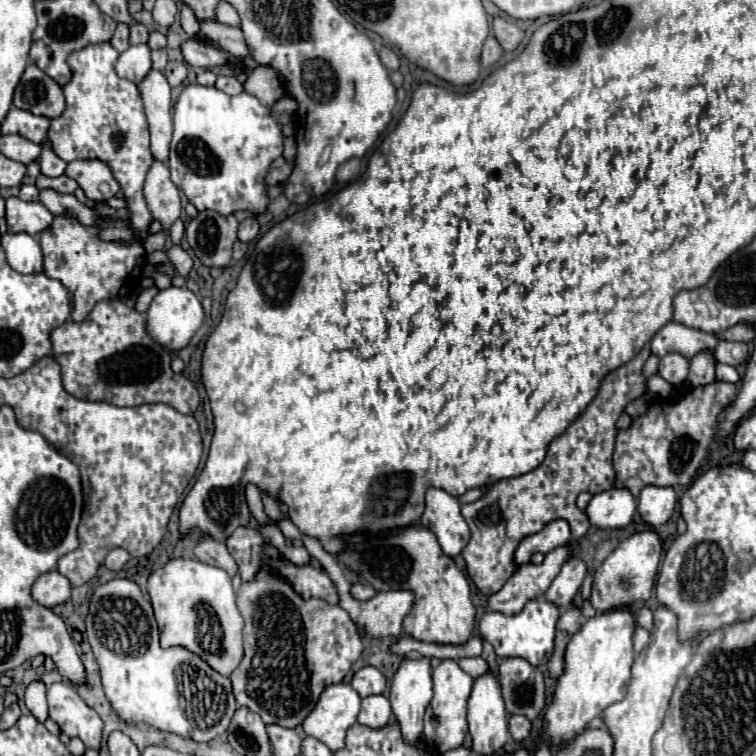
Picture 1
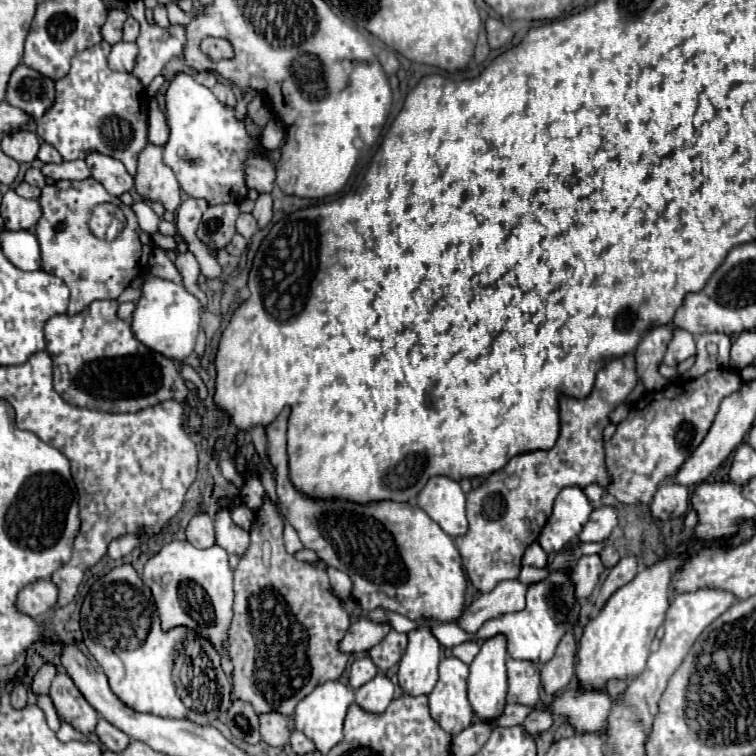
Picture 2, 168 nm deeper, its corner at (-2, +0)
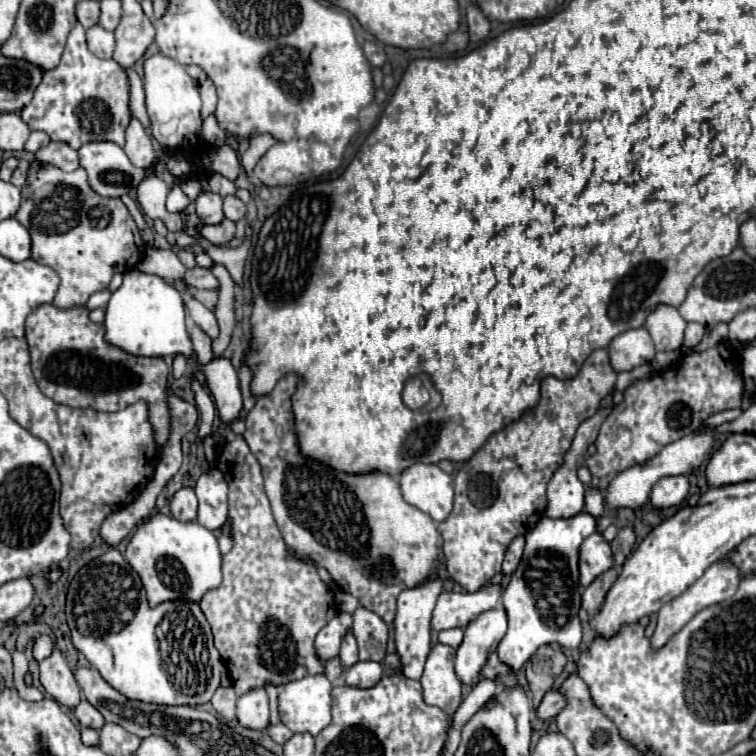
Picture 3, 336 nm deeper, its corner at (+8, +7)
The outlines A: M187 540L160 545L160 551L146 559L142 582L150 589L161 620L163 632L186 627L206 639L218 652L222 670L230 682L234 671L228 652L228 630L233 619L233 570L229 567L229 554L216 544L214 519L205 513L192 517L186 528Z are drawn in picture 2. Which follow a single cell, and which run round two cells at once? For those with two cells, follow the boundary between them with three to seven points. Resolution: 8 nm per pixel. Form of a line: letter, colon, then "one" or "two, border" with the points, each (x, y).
A: two, border (186, 540), (199, 548), (216, 544)

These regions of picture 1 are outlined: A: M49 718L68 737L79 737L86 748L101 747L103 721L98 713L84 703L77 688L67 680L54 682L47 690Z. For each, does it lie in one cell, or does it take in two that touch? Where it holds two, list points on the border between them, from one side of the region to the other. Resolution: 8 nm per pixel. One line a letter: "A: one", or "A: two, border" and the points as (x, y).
A: one

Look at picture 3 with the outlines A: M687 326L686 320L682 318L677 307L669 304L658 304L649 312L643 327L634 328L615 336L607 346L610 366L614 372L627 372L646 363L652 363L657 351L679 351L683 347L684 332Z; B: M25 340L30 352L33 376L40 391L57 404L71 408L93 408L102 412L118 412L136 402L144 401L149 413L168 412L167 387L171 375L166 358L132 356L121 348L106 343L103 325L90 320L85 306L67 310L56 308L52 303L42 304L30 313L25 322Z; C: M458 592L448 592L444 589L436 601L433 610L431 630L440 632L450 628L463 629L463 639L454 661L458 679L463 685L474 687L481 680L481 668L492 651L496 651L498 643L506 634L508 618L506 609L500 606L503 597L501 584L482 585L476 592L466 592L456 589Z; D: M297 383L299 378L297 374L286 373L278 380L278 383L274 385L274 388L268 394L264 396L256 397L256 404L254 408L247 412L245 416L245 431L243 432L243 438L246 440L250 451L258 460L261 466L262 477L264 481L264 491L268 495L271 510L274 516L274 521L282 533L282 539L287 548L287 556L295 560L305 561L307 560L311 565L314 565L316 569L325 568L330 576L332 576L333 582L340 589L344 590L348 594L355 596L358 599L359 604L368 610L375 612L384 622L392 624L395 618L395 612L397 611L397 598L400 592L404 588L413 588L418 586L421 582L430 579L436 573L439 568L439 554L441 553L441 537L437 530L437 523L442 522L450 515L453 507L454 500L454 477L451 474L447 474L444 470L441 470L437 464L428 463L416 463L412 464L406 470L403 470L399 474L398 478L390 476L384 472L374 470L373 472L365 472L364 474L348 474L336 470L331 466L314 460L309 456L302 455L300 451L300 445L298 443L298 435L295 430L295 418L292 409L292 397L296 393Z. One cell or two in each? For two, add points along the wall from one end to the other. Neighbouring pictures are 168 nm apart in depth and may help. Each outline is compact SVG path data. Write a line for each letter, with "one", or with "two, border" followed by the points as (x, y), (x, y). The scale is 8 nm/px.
A: two, border (642, 327), (648, 332), (653, 346), (657, 350)
B: one
C: two, border (499, 606), (483, 611), (472, 619), (464, 629)
D: two, border (398, 478), (401, 495), (409, 503), (425, 511), (436, 523)

